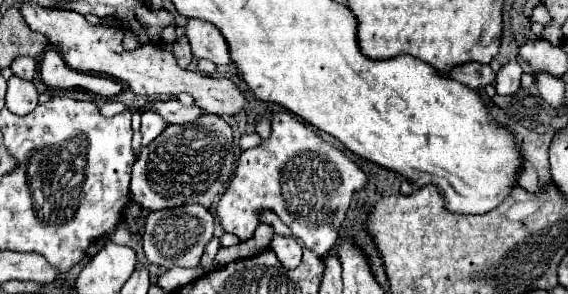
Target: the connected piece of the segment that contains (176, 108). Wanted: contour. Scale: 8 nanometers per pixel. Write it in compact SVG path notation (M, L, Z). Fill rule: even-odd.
M173 99L173 101L157 101L157 103L153 103L151 109L157 115L161 115L167 123L191 123L193 119L203 115L203 111L197 105L185 107L177 99Z

